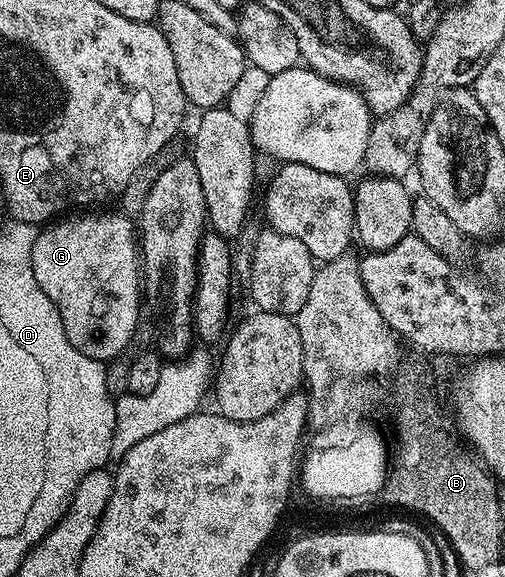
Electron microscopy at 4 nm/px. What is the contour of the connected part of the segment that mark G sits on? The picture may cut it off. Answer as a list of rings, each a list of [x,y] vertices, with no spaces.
[[[93,210],[90,216],[69,214],[54,219],[38,231],[35,246],[31,246],[35,282],[39,282],[39,290],[43,290],[59,310],[71,346],[102,362],[113,360],[124,351],[143,316],[143,273],[139,267],[139,236],[134,221],[120,211],[105,211],[109,210]]]

